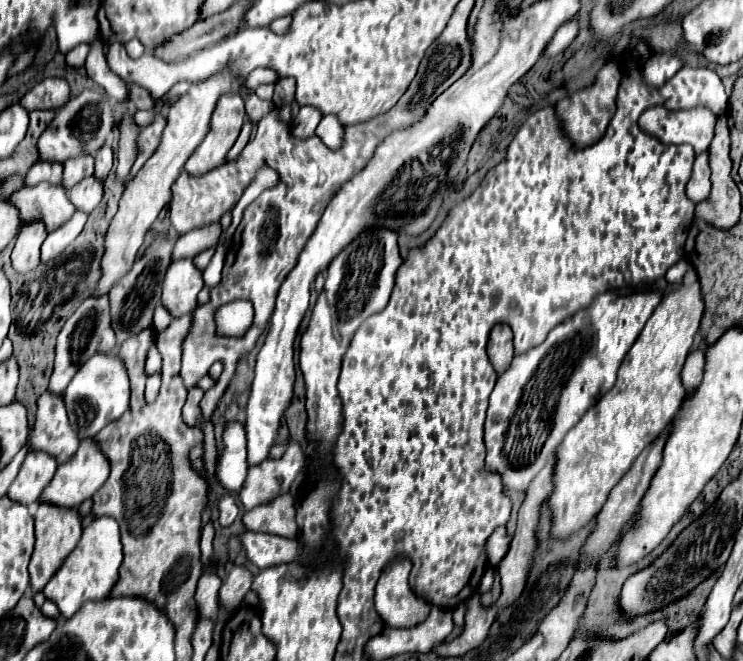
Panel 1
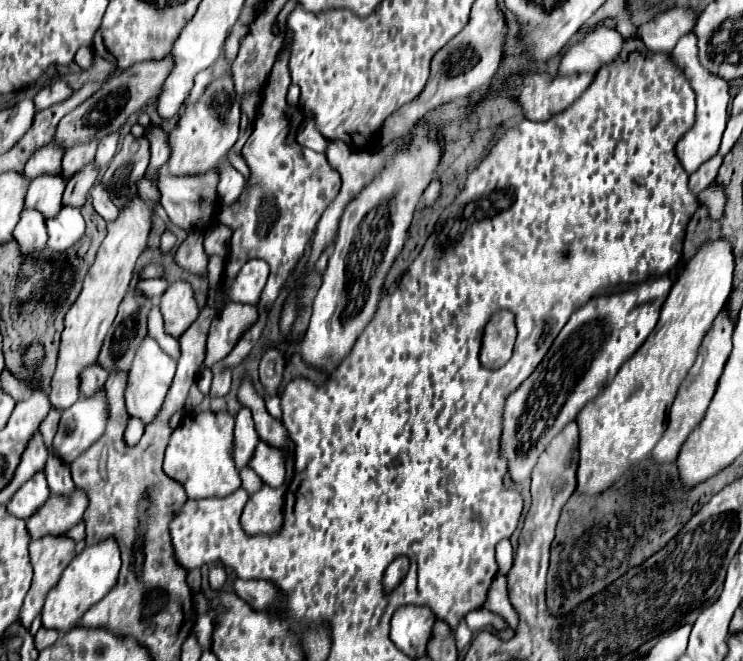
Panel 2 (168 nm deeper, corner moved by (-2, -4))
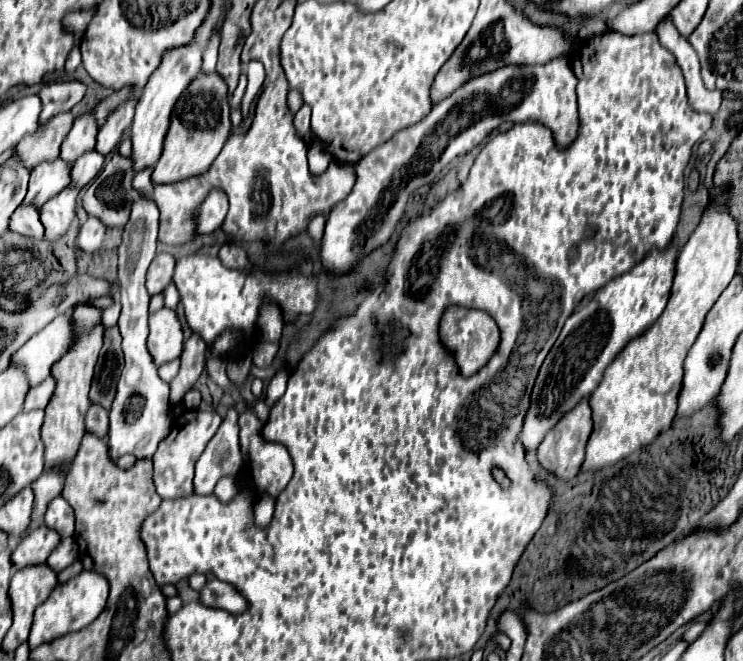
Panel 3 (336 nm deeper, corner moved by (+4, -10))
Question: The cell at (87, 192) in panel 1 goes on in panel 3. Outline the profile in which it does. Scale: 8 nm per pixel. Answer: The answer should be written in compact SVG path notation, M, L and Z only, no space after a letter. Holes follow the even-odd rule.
M88 151L84 153L78 163L74 163L74 171L72 171L72 183L74 187L82 189L84 185L88 185L102 169L104 165L104 155L98 151Z

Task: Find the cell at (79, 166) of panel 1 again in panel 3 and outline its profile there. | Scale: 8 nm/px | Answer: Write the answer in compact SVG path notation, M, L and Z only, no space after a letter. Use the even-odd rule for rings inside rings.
M84 113L84 115L76 117L74 127L70 129L68 137L62 143L60 157L74 163L78 159L78 155L94 149L96 133L98 133L98 125L96 125L96 119L92 113Z

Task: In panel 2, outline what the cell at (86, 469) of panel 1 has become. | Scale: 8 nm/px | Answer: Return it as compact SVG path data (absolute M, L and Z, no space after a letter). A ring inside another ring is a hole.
M74 487L70 495L50 495L48 501L28 517L28 533L32 539L42 535L62 535L82 521L88 507L88 495L84 489Z

